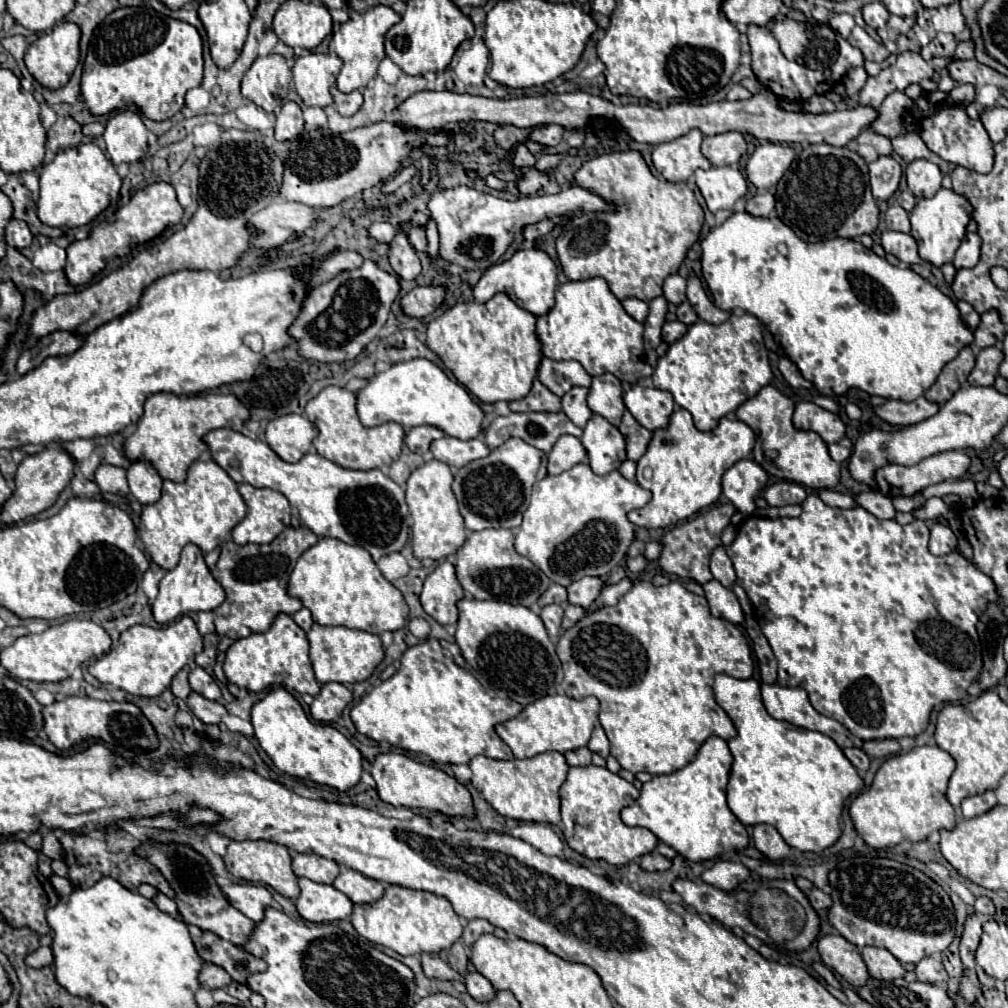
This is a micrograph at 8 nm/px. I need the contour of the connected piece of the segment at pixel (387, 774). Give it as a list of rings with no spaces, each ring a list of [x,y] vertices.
[[[400,752],[378,754],[372,760],[370,774],[376,782],[378,796],[392,806],[438,810],[446,816],[474,816],[472,798],[470,798],[470,792],[466,790],[466,786],[462,786],[456,778],[448,776],[446,772],[442,772],[434,766],[424,766]]]

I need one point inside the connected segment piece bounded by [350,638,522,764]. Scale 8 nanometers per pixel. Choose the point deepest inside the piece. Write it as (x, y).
(430, 706)

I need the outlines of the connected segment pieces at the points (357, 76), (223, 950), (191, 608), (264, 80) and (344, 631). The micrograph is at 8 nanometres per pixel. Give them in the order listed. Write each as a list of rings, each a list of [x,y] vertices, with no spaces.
[[[374,6],[368,12],[364,12],[360,18],[356,20],[348,20],[344,24],[340,24],[340,28],[332,34],[332,48],[338,54],[338,58],[344,62],[338,78],[336,78],[336,86],[342,92],[352,92],[358,88],[364,88],[368,84],[370,78],[374,78],[378,64],[382,62],[384,54],[384,36],[390,30],[390,26],[394,26],[400,20],[400,16],[390,8],[390,6]]]
[[[208,930],[202,932],[200,940],[196,942],[196,950],[202,960],[222,966],[236,982],[246,982],[250,974],[266,970],[266,964],[262,960],[250,956],[240,946],[230,944]]]
[[[186,544],[178,566],[168,570],[164,574],[164,578],[160,580],[160,592],[152,604],[152,614],[158,624],[166,624],[166,622],[176,620],[182,614],[188,614],[188,612],[214,610],[224,602],[224,596],[226,596],[224,588],[216,582],[212,572],[208,570],[202,550],[196,544]]]
[[[268,54],[254,60],[242,78],[242,94],[266,112],[274,112],[286,98],[292,70],[284,56]]]
[[[314,624],[308,632],[308,642],[310,642],[310,660],[316,672],[316,680],[320,684],[326,684],[326,682],[354,684],[354,682],[366,680],[384,658],[384,646],[380,636],[364,630]]]

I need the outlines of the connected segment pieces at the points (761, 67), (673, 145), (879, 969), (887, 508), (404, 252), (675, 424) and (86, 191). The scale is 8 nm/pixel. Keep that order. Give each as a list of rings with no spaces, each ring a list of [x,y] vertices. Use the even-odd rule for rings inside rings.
[[[750,24],[746,34],[748,34],[748,40],[750,40],[750,50],[752,50],[752,70],[754,70],[756,78],[766,88],[770,88],[776,96],[804,102],[814,94],[826,94],[826,92],[834,90],[834,86],[828,86],[828,82],[826,82],[826,70],[822,70],[822,64],[820,64],[820,70],[812,70],[812,68],[806,68],[798,62],[786,60],[784,54],[780,52],[780,48],[778,48],[778,42],[772,38],[768,26]]]
[[[690,130],[682,138],[658,144],[652,152],[652,162],[668,182],[686,182],[694,170],[710,168],[710,162],[700,152],[700,144],[702,132]]]
[[[864,946],[860,950],[868,972],[872,978],[880,978],[880,980],[894,980],[894,978],[902,978],[906,974],[906,970],[902,968],[902,964],[886,950],[886,948],[878,948],[878,946]]]
[[[860,492],[854,496],[856,504],[874,514],[876,518],[894,518],[896,510],[892,506],[892,500],[880,492]]]
[[[402,232],[396,234],[396,238],[390,242],[388,260],[394,272],[404,280],[414,280],[421,273],[420,259]]]
[[[678,410],[670,418],[668,430],[656,430],[646,454],[638,460],[636,480],[642,488],[652,492],[652,500],[628,514],[630,522],[644,528],[666,528],[678,520],[694,516],[698,510],[712,506],[722,494],[722,474],[746,458],[754,448],[754,432],[738,420],[722,418],[712,432],[700,432],[694,428],[690,412]],[[650,466],[654,470],[652,480],[642,478],[642,470]]]
[[[92,142],[60,150],[52,162],[40,172],[40,198],[38,218],[48,226],[76,228],[92,222],[104,208],[119,198],[122,178],[116,174],[114,164]]]

